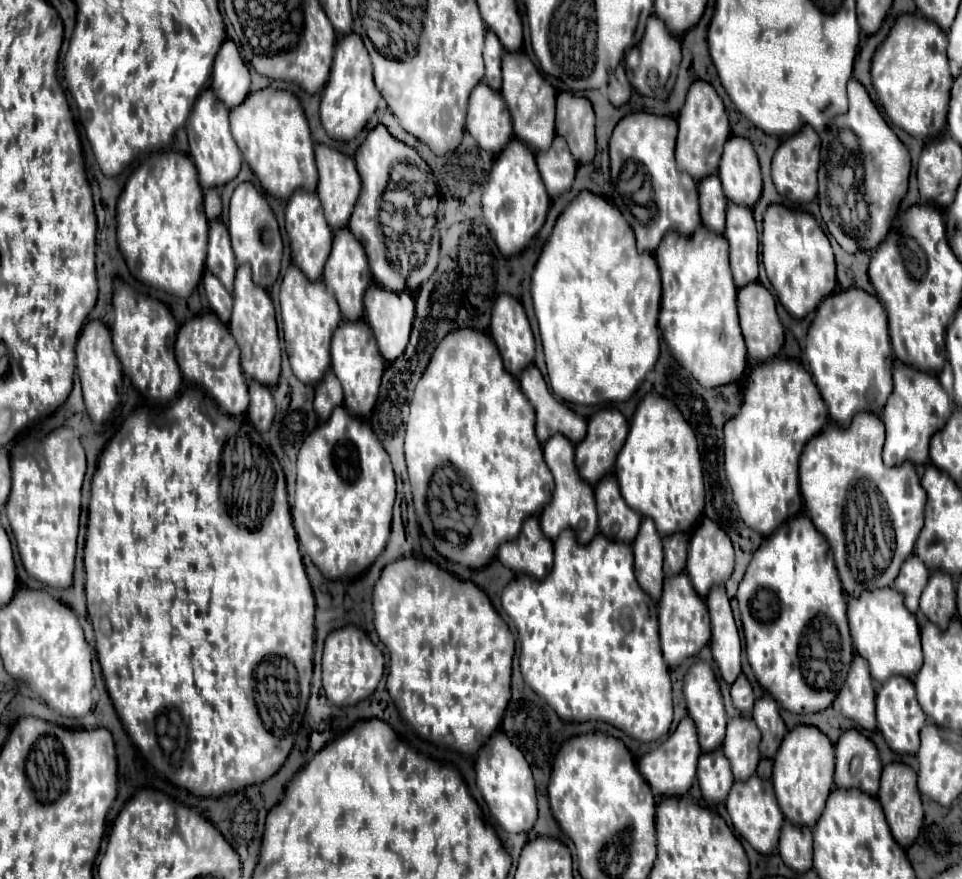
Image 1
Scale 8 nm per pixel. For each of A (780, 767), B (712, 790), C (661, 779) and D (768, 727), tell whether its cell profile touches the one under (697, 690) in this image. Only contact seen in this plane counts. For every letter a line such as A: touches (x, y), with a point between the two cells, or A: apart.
A: apart
B: touches (712, 751)
C: touches (695, 733)
D: apart

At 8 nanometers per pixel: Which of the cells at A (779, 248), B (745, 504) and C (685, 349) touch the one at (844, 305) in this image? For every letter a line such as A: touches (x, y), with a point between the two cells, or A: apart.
A: touches (822, 301)
B: touches (818, 390)
C: apart

